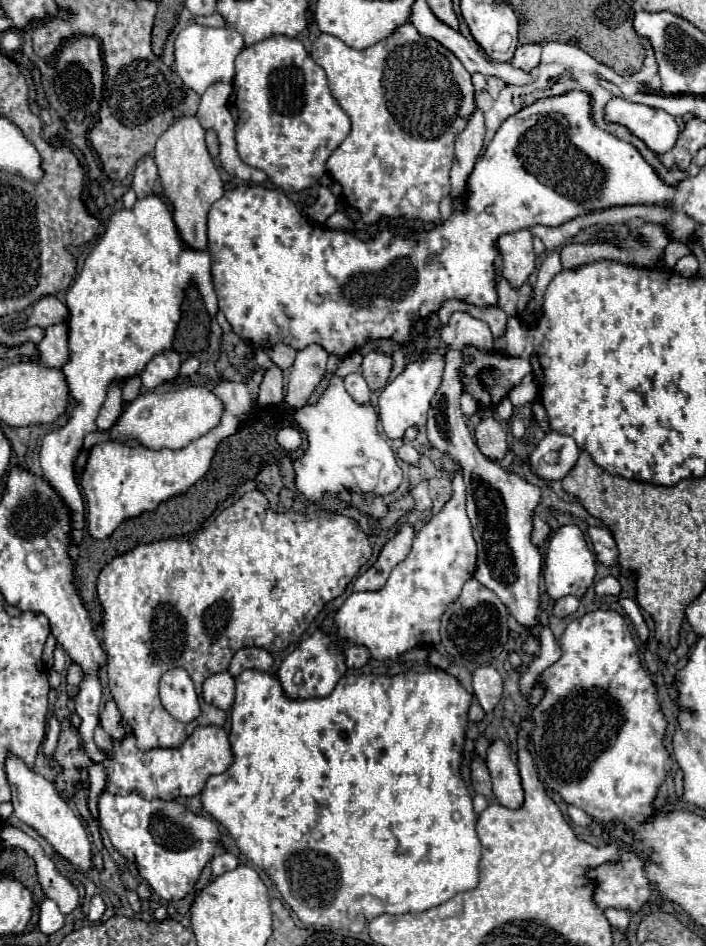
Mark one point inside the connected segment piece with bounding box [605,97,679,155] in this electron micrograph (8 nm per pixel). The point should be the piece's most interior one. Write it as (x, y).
(657, 129)

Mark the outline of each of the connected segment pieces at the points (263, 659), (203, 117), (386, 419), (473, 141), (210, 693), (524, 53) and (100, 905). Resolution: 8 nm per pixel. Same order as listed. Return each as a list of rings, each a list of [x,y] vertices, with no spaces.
[[[245,647],[245,649],[239,649],[233,659],[231,659],[231,665],[229,665],[229,673],[233,677],[237,677],[239,673],[247,671],[247,669],[257,669],[257,671],[269,671],[273,665],[273,657],[269,655],[267,657],[267,651],[265,649],[259,649],[259,647]]]
[[[223,81],[213,83],[201,95],[197,117],[205,129],[213,129],[217,133],[219,147],[221,147],[219,161],[227,173],[231,173],[243,181],[255,183],[255,185],[267,183],[269,177],[261,169],[253,169],[239,159],[237,141],[235,141],[235,121],[227,107],[231,91],[233,91],[231,83],[223,83]]]
[[[427,353],[421,359],[409,363],[405,367],[405,371],[399,377],[395,377],[381,391],[381,395],[379,395],[379,419],[381,419],[383,431],[389,439],[393,439],[393,441],[401,439],[409,427],[425,425],[429,403],[431,403],[435,391],[439,389],[439,383],[443,377],[443,367],[445,367],[445,361],[441,355]]]
[[[475,101],[475,111],[471,113],[467,127],[459,133],[455,141],[455,161],[451,167],[451,201],[455,207],[461,209],[461,195],[465,193],[465,181],[483,149],[483,137],[485,137],[485,123],[483,123],[483,111]]]
[[[227,671],[211,675],[205,679],[203,699],[209,705],[215,705],[215,707],[227,711],[233,705],[233,697],[235,697],[235,681]]]
[[[519,45],[515,57],[511,59],[511,65],[523,71],[533,71],[539,65],[539,59],[541,59],[541,45]]]
[[[93,895],[93,899],[91,899],[91,907],[89,907],[89,921],[99,921],[101,917],[103,917],[103,913],[105,913],[105,903],[103,903],[103,899],[99,897],[99,895]]]

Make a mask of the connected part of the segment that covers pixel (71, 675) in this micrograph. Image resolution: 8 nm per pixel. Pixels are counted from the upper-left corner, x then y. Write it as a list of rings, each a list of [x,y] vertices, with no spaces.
[[[71,663],[69,671],[67,671],[67,683],[69,683],[69,695],[71,695],[71,697],[77,695],[77,685],[79,685],[79,681],[81,681],[81,677],[83,677],[83,671],[79,669],[79,665]]]

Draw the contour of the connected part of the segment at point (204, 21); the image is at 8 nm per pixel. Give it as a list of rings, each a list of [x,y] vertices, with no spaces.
[[[213,13],[213,15],[203,15],[203,17],[195,17],[195,23],[199,25],[207,25],[207,27],[223,27],[225,21],[219,13]]]

